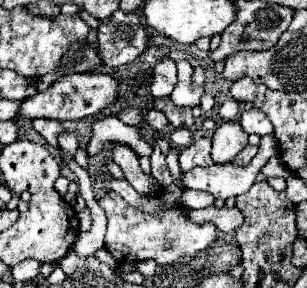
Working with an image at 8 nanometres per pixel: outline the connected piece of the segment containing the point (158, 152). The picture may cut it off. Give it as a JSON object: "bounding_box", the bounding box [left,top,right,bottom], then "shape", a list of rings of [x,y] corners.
{"bounding_box":[151,138,171,186],"shape":[[[157,138],[157,144],[153,148],[153,154],[151,154],[151,176],[161,184],[161,186],[169,186],[171,184],[171,174],[169,174],[169,168],[165,164],[165,154],[169,150],[169,140],[165,138]]]}

